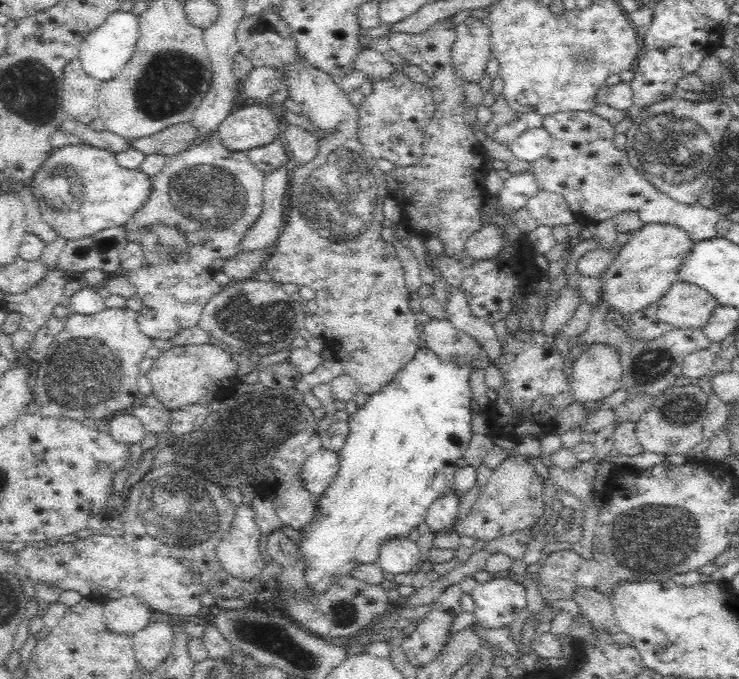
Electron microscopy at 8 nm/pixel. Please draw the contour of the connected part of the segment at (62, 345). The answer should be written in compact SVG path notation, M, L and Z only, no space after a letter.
M106 307L102 312L97 312L91 315L81 315L76 313L70 313L65 321L66 328L58 334L52 341L51 345L47 349L47 355L41 360L40 363L35 365L34 370L32 370L31 387L33 394L33 402L39 404L37 406L36 412L40 416L52 416L52 417L66 417L72 418L76 421L86 420L86 418L92 418L99 423L105 423L109 418L112 418L116 412L128 408L128 406L135 406L142 399L142 394L138 389L138 378L139 378L139 367L140 361L146 357L146 352L148 348L152 347L152 339L145 336L138 327L138 313L128 307L121 308L109 308Z

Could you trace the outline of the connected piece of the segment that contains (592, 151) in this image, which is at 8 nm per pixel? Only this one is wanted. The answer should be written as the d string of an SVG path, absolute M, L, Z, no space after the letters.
M590 111L556 112L543 117L543 127L553 138L553 144L546 156L530 163L537 186L541 191L564 197L576 221L590 227L631 210L644 225L662 223L684 229L694 243L716 237L715 226L722 215L698 203L678 203L650 184L628 161L626 151L614 145L615 130L604 118Z

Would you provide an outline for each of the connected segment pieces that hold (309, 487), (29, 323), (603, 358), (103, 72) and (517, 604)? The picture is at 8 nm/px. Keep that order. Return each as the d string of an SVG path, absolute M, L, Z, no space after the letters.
M322 446L320 450L312 453L300 467L301 486L312 496L319 497L328 488L338 469L337 453Z
M55 268L50 270L42 280L38 281L30 290L26 290L25 293L20 293L19 295L5 294L2 300L4 308L9 312L11 310L16 310L22 313L21 324L14 334L11 335L12 340L12 350L18 352L18 359L27 359L24 350L30 348L30 344L34 342L34 337L36 336L38 330L44 325L46 321L52 315L52 308L56 304L67 305L69 299L64 295L64 290L67 289L69 279L64 277L64 272Z
M603 343L589 345L572 363L568 383L572 398L588 406L622 389L619 353Z
M130 11L112 12L100 26L84 38L80 45L79 60L83 70L101 83L112 81L112 78L122 74L124 66L134 55L139 36L139 22L135 14Z
M510 578L478 583L470 596L474 600L474 624L486 629L508 627L527 608L525 586Z

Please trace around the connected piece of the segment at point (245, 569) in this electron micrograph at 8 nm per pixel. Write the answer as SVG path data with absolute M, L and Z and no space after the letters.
M240 503L235 510L234 522L215 552L222 570L250 581L258 578L266 564L259 550L261 534L251 505Z

